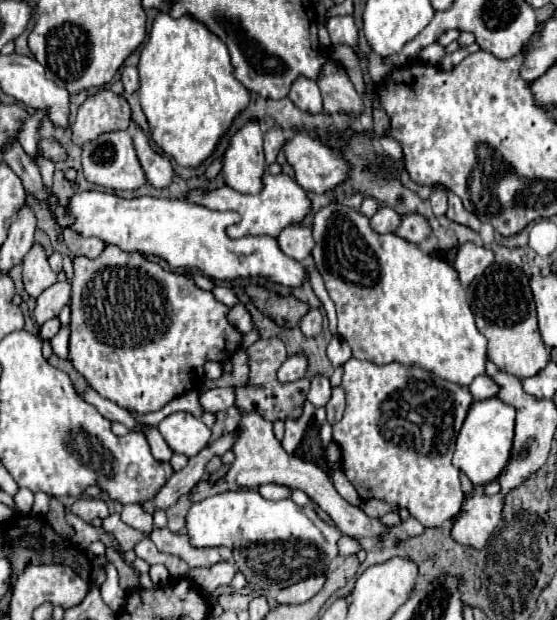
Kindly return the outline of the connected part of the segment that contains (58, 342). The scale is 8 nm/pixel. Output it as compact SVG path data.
M61 327L59 333L51 339L51 347L53 347L53 353L59 355L59 357L67 357L67 345L69 345L69 329L67 327Z

